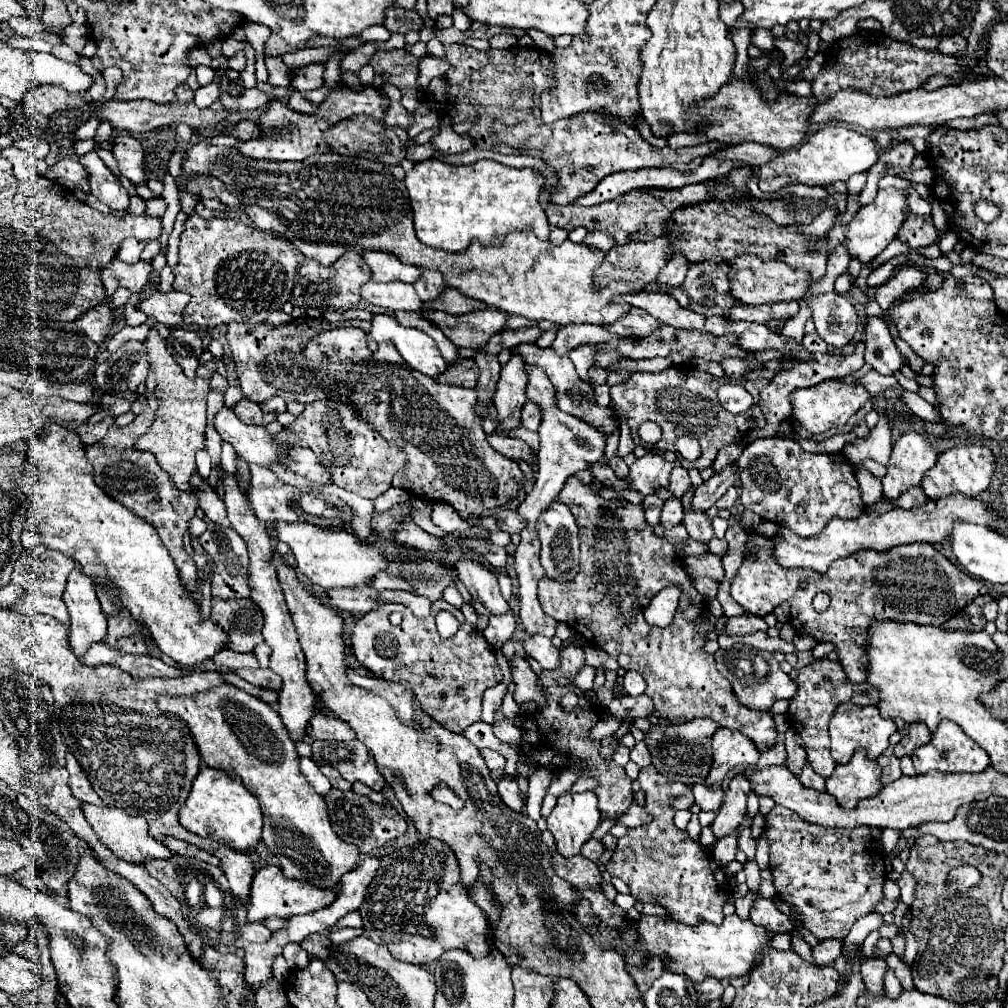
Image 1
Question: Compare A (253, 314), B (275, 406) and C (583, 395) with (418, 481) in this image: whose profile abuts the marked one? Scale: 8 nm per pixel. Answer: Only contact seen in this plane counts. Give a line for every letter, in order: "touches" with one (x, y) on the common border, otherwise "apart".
A: touches (244, 322)
B: touches (272, 398)
C: apart

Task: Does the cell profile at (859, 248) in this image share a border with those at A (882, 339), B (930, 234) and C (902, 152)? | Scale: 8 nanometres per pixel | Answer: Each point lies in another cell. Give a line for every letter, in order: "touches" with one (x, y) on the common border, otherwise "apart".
A: apart
B: touches (900, 227)
C: touches (872, 200)

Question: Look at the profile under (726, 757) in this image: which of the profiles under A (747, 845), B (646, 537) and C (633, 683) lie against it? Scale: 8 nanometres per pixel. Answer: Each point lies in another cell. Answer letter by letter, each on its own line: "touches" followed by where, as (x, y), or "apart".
A: apart
B: touches (745, 734)
C: apart

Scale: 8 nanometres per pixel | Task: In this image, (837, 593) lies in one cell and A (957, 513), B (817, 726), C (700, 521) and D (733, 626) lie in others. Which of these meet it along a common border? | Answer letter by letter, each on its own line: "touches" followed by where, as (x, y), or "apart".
A: touches (805, 567)
B: touches (847, 675)
C: apart
D: touches (754, 613)

